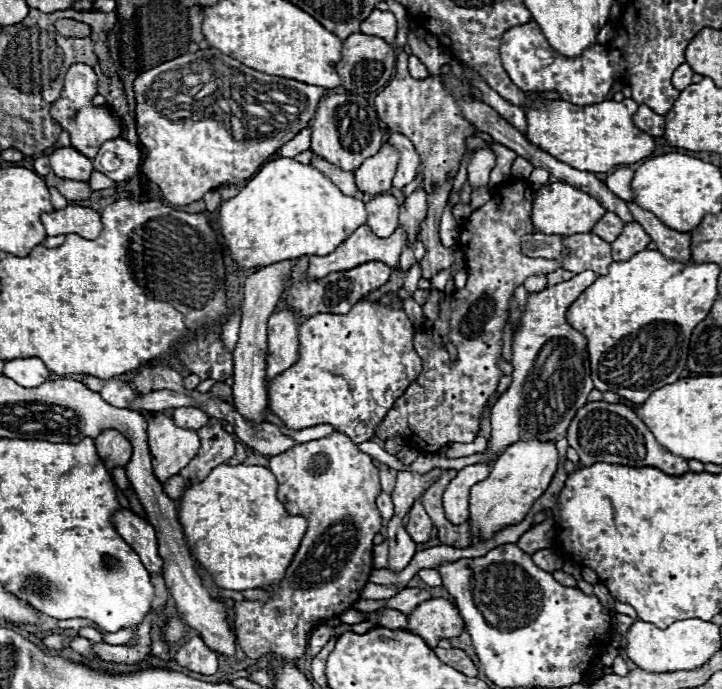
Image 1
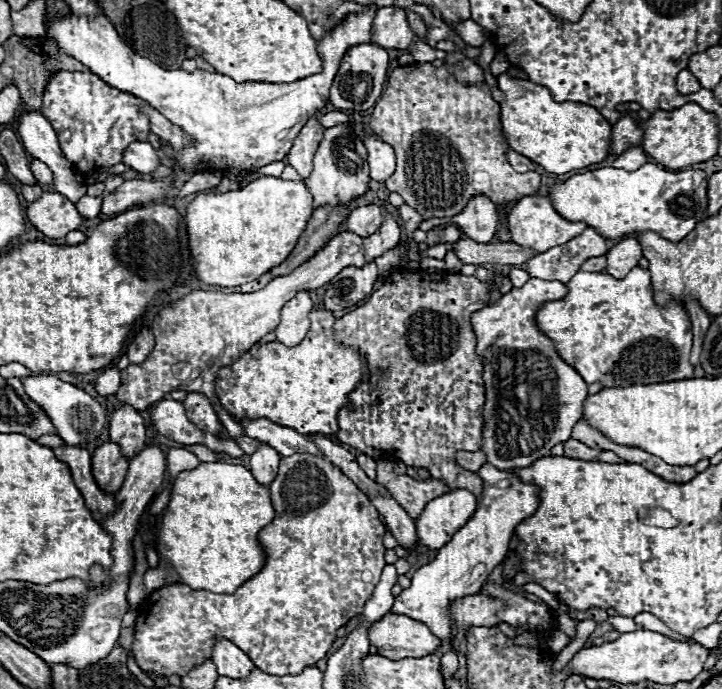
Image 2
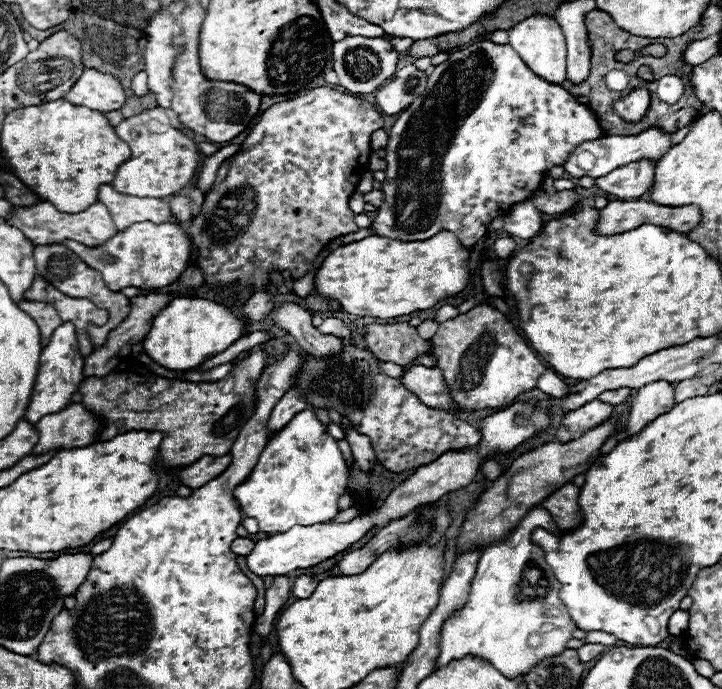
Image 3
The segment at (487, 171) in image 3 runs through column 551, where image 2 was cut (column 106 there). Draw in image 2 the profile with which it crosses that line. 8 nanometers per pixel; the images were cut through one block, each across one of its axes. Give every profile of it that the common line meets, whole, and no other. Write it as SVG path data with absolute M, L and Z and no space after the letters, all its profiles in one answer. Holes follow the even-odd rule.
M54 72L48 78L42 114L56 130L60 150L66 160L72 162L80 174L92 174L100 168L112 168L122 162L126 146L132 142L146 142L150 134L150 120L142 112L144 100L120 92L102 82L92 72Z

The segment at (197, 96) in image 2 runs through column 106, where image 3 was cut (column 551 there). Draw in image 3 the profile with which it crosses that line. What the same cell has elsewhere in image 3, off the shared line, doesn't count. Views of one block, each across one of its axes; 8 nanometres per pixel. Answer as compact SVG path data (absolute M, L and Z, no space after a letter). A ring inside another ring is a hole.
M530 16L528 20L516 24L510 32L510 46L518 52L518 56L526 62L526 66L550 84L562 84L566 80L566 38L560 26L546 16Z

